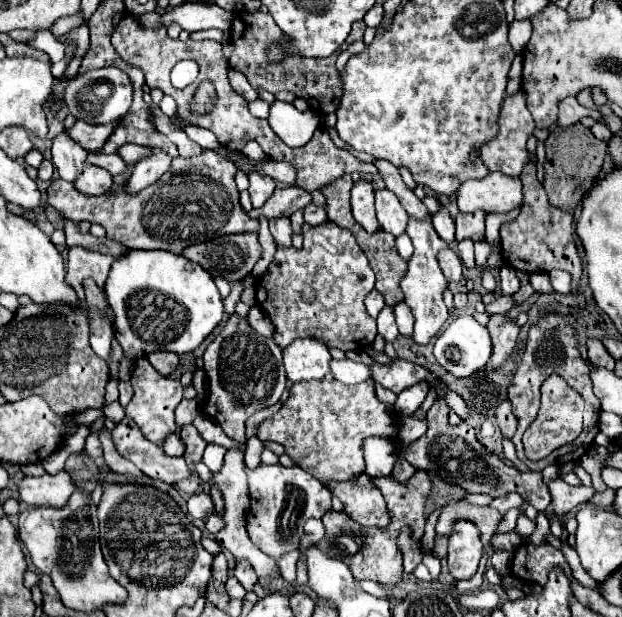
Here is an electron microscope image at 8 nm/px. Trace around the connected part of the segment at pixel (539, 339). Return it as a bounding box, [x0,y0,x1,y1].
[508,314,600,470]

